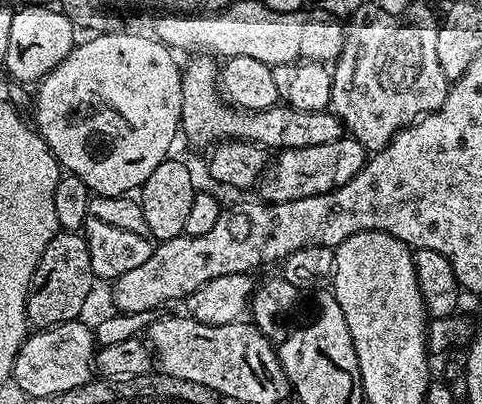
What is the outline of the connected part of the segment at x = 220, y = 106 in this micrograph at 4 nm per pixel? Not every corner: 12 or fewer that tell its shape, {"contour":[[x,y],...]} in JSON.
{"contour":[[220,62],[182,70],[181,133],[204,151],[251,141],[268,151],[344,136],[330,111],[280,103],[251,113],[219,93]]}

